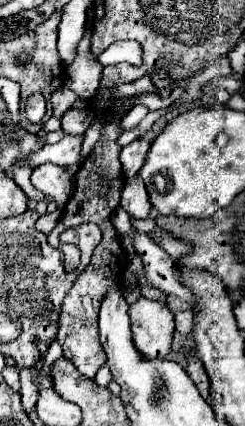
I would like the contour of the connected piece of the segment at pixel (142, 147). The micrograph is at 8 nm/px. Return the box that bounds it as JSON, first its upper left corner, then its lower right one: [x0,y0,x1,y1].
[119,137,151,177]

